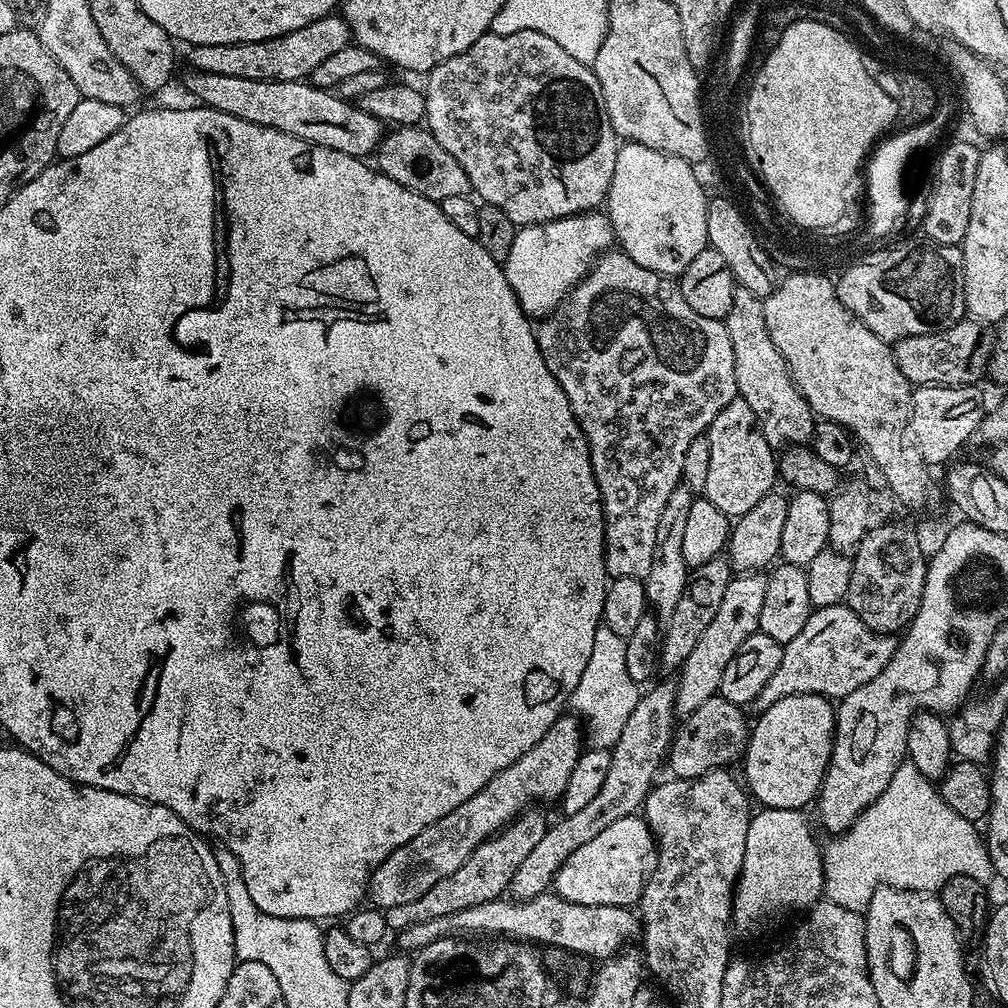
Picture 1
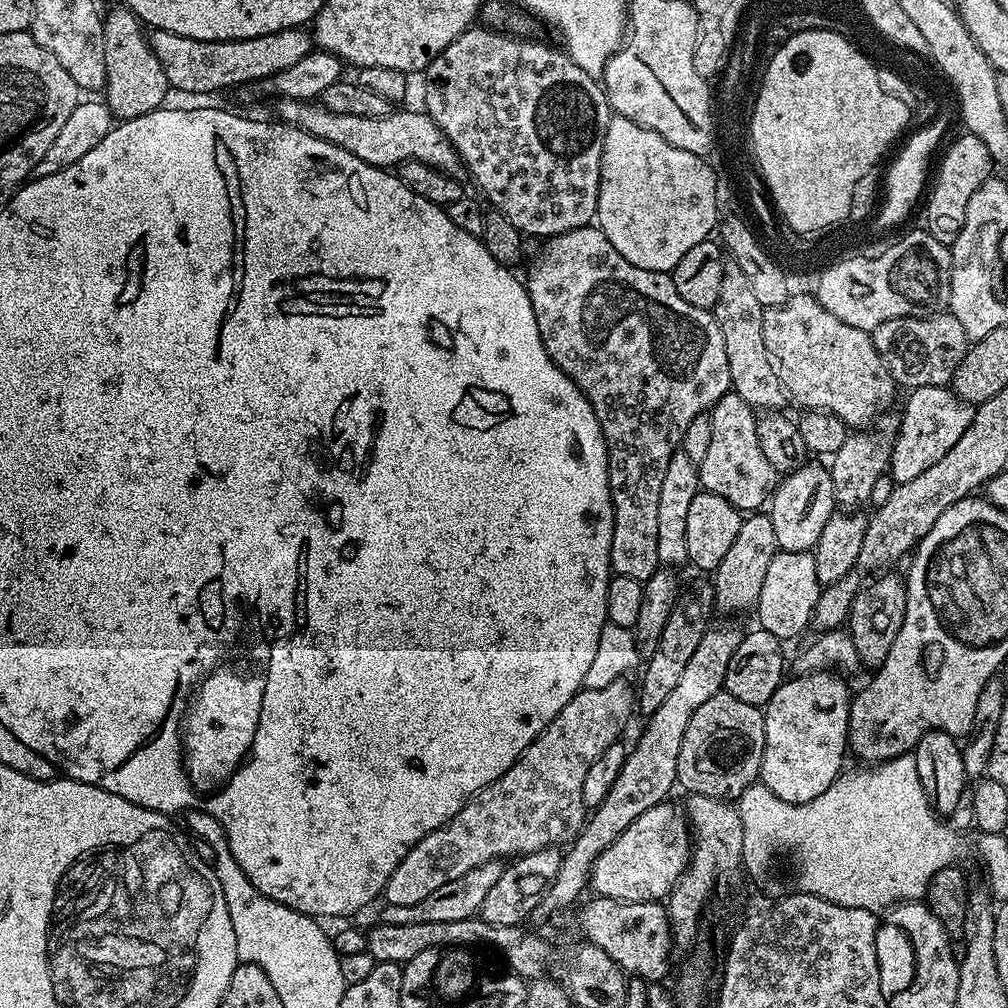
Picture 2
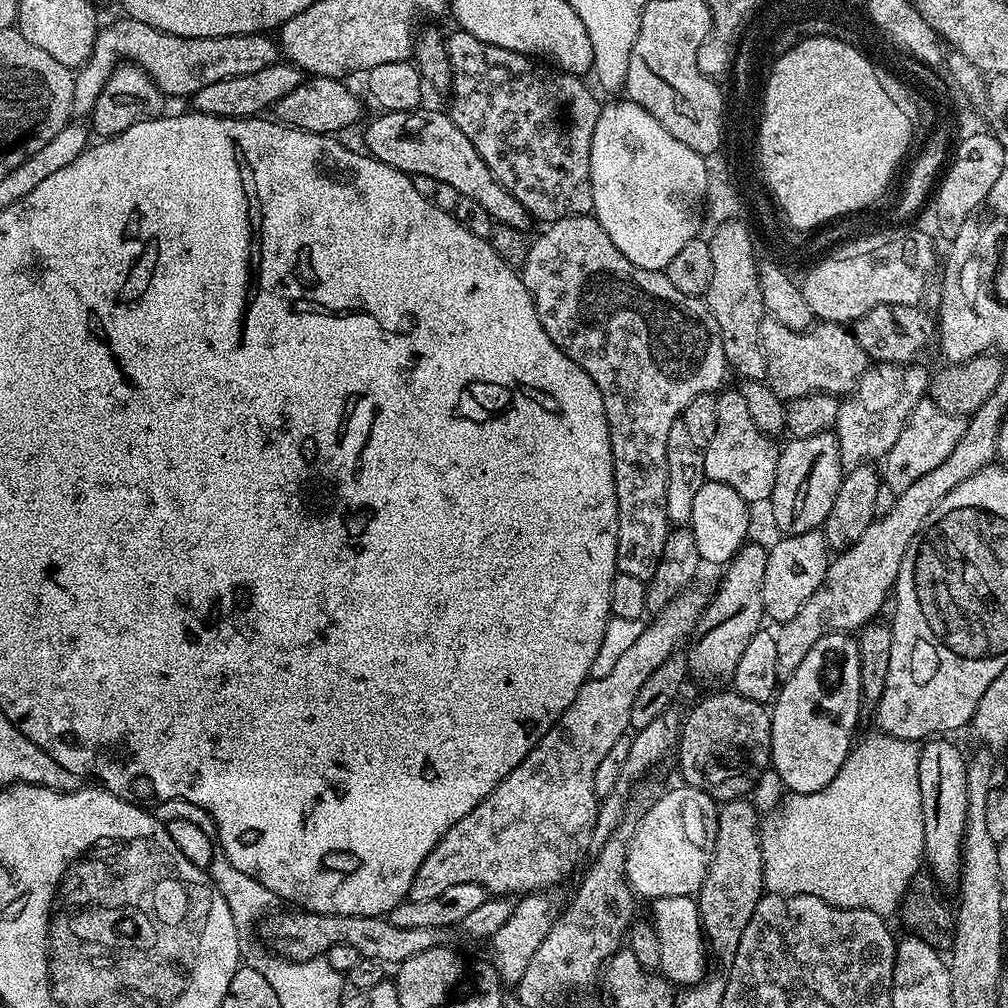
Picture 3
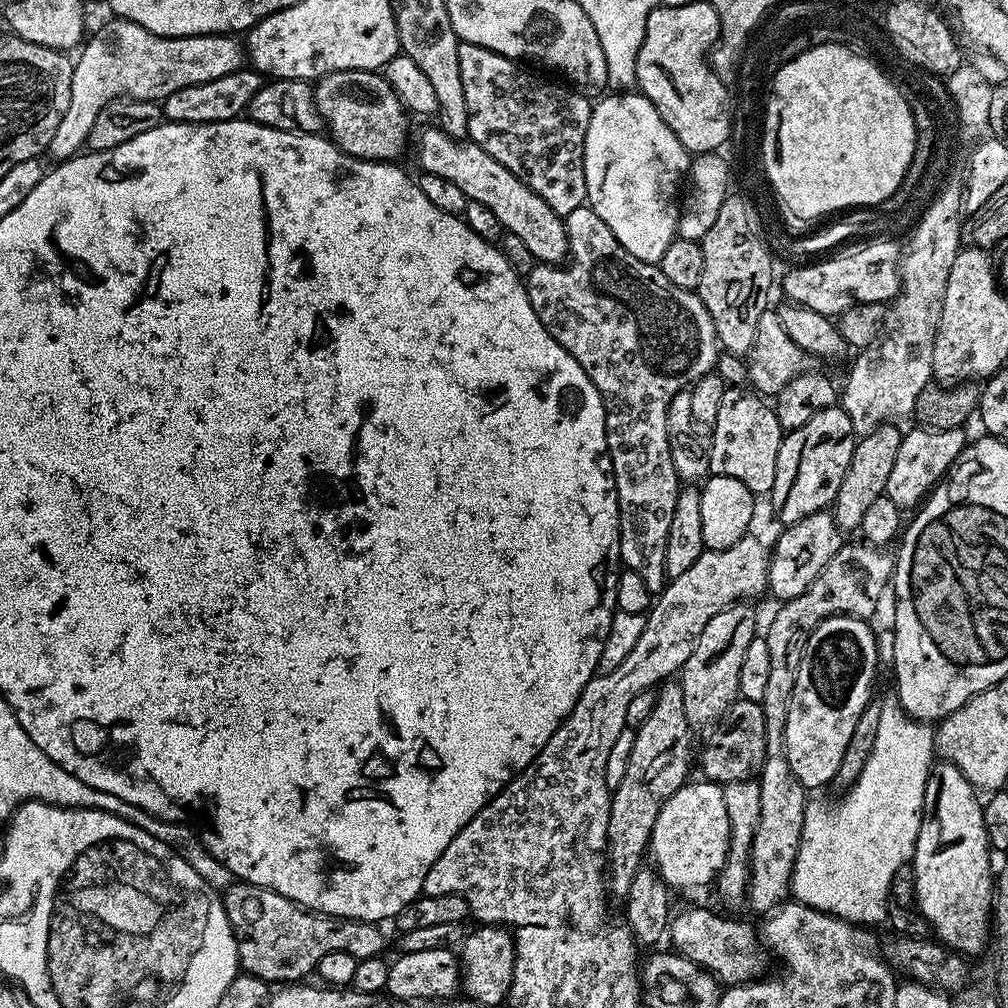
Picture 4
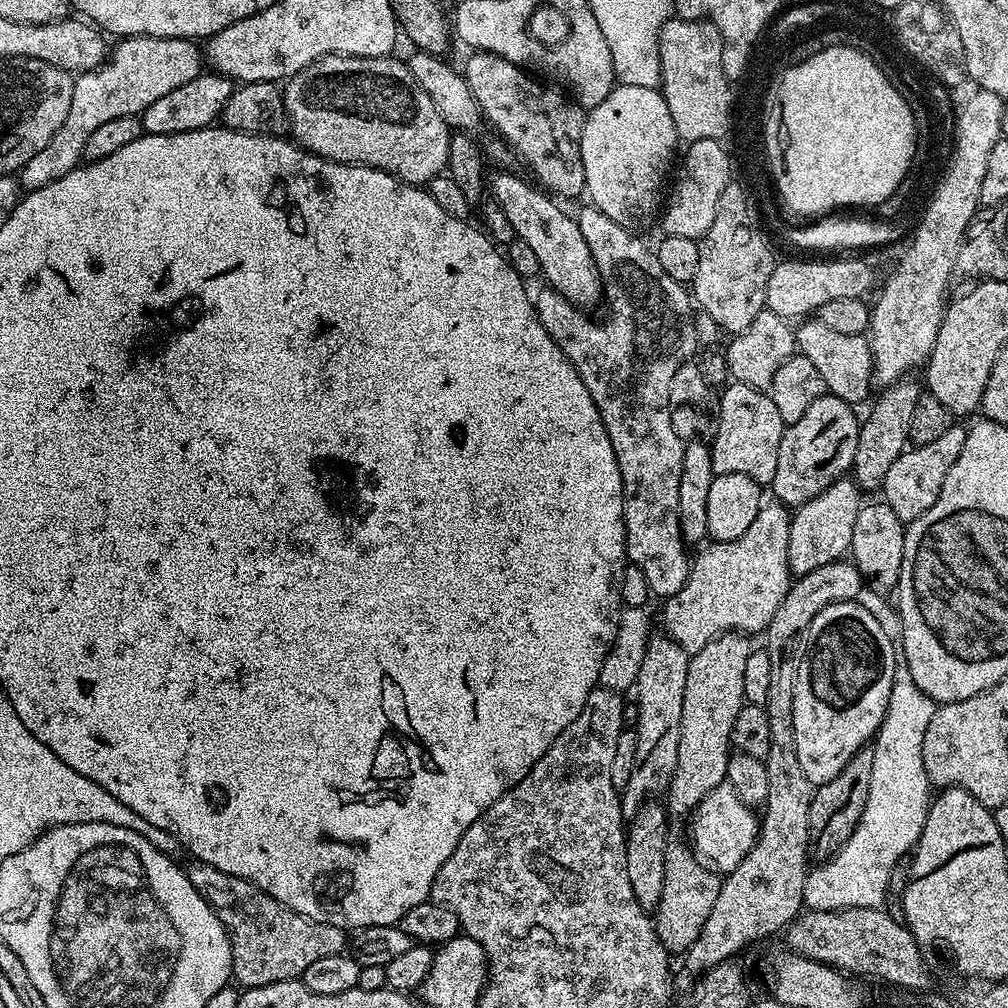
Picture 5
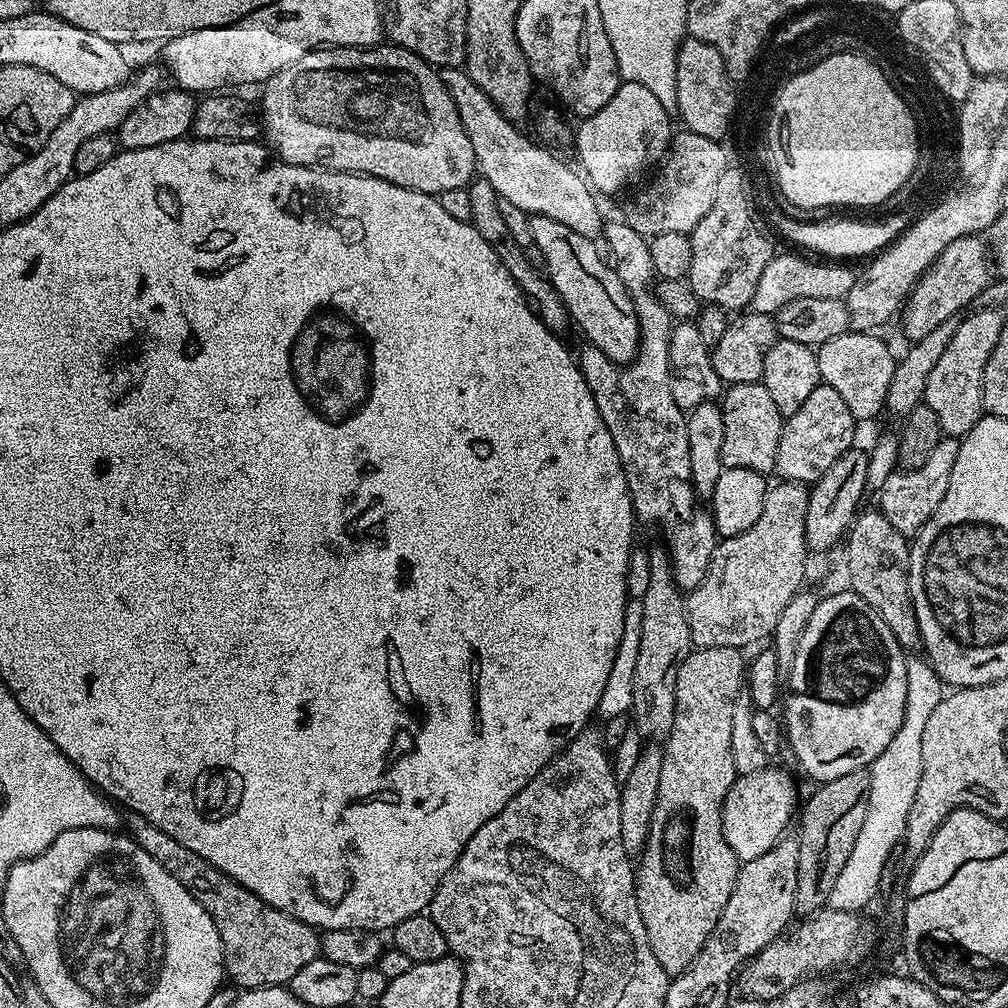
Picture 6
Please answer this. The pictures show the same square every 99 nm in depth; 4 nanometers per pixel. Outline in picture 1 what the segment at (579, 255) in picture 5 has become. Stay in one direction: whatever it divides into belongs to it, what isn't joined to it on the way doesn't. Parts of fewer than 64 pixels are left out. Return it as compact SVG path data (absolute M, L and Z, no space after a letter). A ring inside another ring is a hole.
M195 70L189 71L184 80L184 88L205 108L213 108L222 114L234 114L234 118L242 118L246 122L254 122L258 126L266 126L274 130L282 130L282 134L290 134L302 138L311 144L326 146L330 150L338 150L342 154L350 154L368 158L375 153L385 135L385 125L378 118L366 114L359 103L343 100L335 91L327 88L316 88L311 82L304 80L251 80L250 78L233 78L227 74L206 74Z

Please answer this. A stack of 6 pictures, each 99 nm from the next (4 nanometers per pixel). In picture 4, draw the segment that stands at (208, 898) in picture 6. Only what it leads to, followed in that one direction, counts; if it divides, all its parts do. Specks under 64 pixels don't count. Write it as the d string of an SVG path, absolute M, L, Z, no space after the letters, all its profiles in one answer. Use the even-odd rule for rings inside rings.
M243 882L229 884L223 889L222 899L226 918L236 936L241 969L272 986L311 977L323 956L334 950L342 950L356 961L379 956L385 951L381 925L370 920L351 920L325 916L323 912L310 912L293 900L282 898L282 894Z

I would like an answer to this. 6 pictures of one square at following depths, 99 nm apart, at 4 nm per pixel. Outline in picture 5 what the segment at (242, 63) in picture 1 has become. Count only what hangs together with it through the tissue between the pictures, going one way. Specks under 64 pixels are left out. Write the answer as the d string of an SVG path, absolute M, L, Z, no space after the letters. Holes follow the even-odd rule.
M129 36L121 39L117 48L113 47L109 51L103 64L99 64L94 70L79 73L73 79L74 98L70 98L70 114L66 114L66 122L58 126L58 134L26 162L26 166L21 168L18 173L18 183L21 189L31 190L41 188L74 170L81 161L84 160L84 147L86 138L102 126L102 122L111 122L113 118L122 118L123 116L140 116L150 106L150 102L158 102L170 90L178 90L178 86L186 86L186 82L194 82L202 74L200 60L202 64L202 48L200 48L195 39L182 36Z

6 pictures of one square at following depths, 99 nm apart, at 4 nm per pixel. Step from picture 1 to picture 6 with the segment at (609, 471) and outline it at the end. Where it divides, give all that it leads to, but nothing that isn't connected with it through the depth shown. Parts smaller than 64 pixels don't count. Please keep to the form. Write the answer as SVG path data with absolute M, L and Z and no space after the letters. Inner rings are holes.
M616 218L603 225L602 240L608 243L607 255L614 265L618 278L626 286L640 323L640 346L636 356L626 364L606 358L602 350L585 343L584 349L578 352L580 373L586 378L586 386L590 386L590 394L594 394L594 402L598 406L598 414L602 414L602 422L606 422L606 430L610 430L610 438L614 438L614 446L618 450L618 458L622 470L626 474L628 493L632 499L632 514L637 521L644 524L657 524L664 535L663 547L670 550L672 573L676 585L681 590L697 588L706 578L706 570L710 566L710 558L718 543L716 527L712 521L712 513L707 507L699 508L696 491L690 480L690 434L686 434L688 417L685 409L672 397L674 383L670 371L670 338L674 327L674 317L664 308L662 302L652 293L654 281L657 279L654 262L650 262L648 240L638 230L634 230L623 219Z

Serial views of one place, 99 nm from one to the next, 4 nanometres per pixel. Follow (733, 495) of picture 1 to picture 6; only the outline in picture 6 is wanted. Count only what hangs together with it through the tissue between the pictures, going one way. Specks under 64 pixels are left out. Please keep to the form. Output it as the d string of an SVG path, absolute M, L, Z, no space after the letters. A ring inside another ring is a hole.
M763 382L731 385L722 396L722 422L725 426L725 433L722 434L722 462L725 468L745 468L765 474L771 473L775 469L778 442L784 429L785 417L780 415L778 406L774 406L774 402L770 398L770 390L766 390Z

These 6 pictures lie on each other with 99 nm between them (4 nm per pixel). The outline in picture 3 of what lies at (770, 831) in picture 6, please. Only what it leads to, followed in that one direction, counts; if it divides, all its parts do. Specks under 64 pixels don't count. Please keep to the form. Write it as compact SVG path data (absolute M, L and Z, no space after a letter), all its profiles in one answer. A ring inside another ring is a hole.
M679 786L664 792L644 812L640 821L635 821L632 835L628 841L628 853L626 854L626 878L633 893L637 897L645 896L648 902L658 898L670 898L671 896L695 897L700 891L702 882L708 873L708 867L714 854L714 842L716 841L716 813L717 801L710 798L697 788Z

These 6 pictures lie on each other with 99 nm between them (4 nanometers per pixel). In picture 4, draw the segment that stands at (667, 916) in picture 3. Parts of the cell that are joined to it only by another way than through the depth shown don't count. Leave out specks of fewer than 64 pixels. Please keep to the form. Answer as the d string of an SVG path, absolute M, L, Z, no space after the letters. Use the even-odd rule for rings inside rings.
M684 908L675 913L670 920L671 947L698 966L702 966L710 975L716 977L721 985L746 984L761 975L760 967L764 964L766 949L761 937L744 920L727 920L724 916L715 916L708 908Z

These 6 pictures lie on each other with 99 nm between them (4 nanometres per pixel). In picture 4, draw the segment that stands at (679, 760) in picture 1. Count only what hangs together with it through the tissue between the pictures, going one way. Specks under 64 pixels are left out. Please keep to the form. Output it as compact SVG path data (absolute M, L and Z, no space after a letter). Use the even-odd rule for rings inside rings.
M743 698L737 699L719 720L707 729L704 749L699 749L700 768L703 779L711 780L721 786L739 780L751 780L759 777L764 759L768 753L766 746L766 718L762 706Z

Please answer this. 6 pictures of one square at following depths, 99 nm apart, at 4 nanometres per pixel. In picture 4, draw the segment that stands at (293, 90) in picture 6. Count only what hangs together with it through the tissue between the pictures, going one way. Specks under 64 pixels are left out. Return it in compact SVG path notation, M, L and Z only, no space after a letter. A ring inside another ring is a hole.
M362 70L331 72L315 81L314 91L323 127L343 152L360 160L396 162L401 159L404 147L410 144L410 113L383 74Z

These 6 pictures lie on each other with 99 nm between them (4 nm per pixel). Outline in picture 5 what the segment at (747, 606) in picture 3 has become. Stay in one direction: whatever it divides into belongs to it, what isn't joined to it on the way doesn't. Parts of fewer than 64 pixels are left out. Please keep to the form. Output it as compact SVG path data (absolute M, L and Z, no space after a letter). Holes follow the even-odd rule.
M725 632L706 646L702 646L702 650L691 653L686 670L686 694L682 694L682 734L678 738L678 766L666 793L667 807L673 813L691 813L696 805L702 802L702 798L706 798L706 794L714 790L714 786L725 783L734 718L738 718L741 708L746 703L742 690L742 674L746 667L746 658L750 658L754 650L753 645L748 645L748 640L747 635Z

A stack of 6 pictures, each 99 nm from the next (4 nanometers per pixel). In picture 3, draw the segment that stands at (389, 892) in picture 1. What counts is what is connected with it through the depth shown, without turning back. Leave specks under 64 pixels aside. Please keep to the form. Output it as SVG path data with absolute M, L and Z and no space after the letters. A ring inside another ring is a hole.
M693 590L681 592L670 606L651 617L650 623L642 630L642 638L618 658L614 670L597 680L589 679L583 684L570 706L556 720L554 727L545 734L514 766L514 770L490 793L466 818L454 822L450 830L426 854L426 862L418 866L418 874L414 874L414 882L410 886L407 899L414 902L426 902L426 898L434 898L442 894L450 886L458 886L458 882L474 882L484 888L485 893L498 896L508 896L512 892L527 894L541 890L552 890L555 884L560 884L576 868L580 860L580 839L587 837L596 821L598 797L594 790L594 770L598 770L602 758L614 747L614 742L622 738L630 728L630 706L634 706L634 698L638 690L642 690L646 678L662 666L677 651L676 648L684 639L687 641L693 635L696 622L700 619L706 603L705 597L700 597Z

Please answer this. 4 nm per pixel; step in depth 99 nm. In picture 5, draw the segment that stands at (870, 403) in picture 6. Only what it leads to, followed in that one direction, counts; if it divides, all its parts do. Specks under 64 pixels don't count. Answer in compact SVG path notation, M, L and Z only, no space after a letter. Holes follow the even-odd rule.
M817 318L805 319L801 324L804 325L794 332L799 355L810 358L810 363L822 373L828 392L853 406L860 406L864 399L867 401L874 389L871 343L863 335L838 334Z

